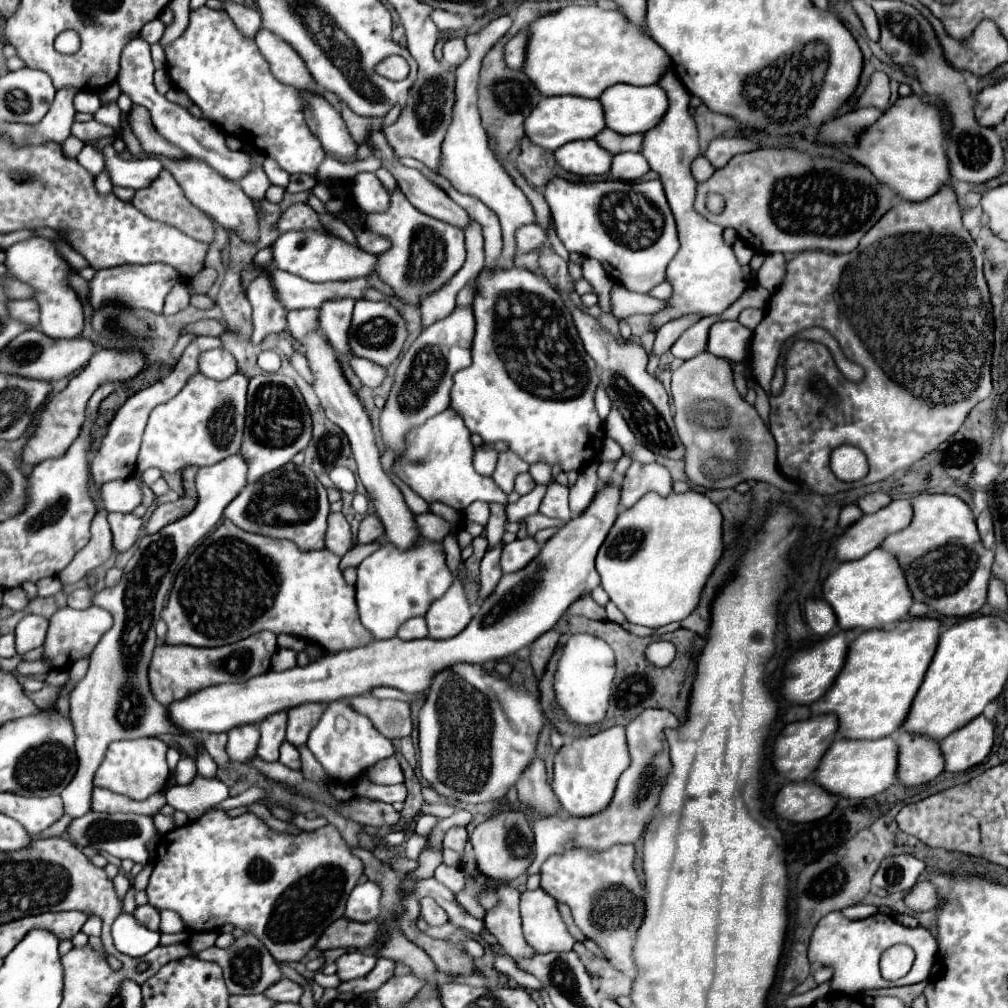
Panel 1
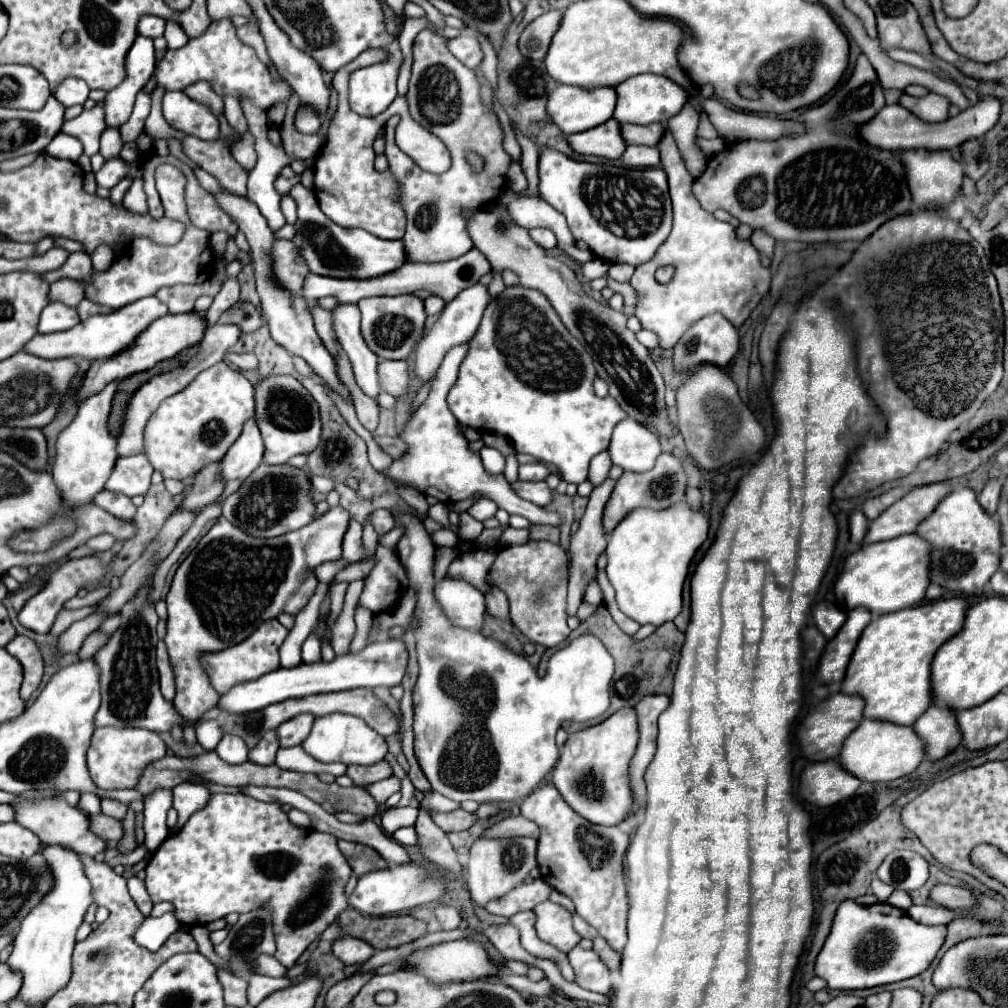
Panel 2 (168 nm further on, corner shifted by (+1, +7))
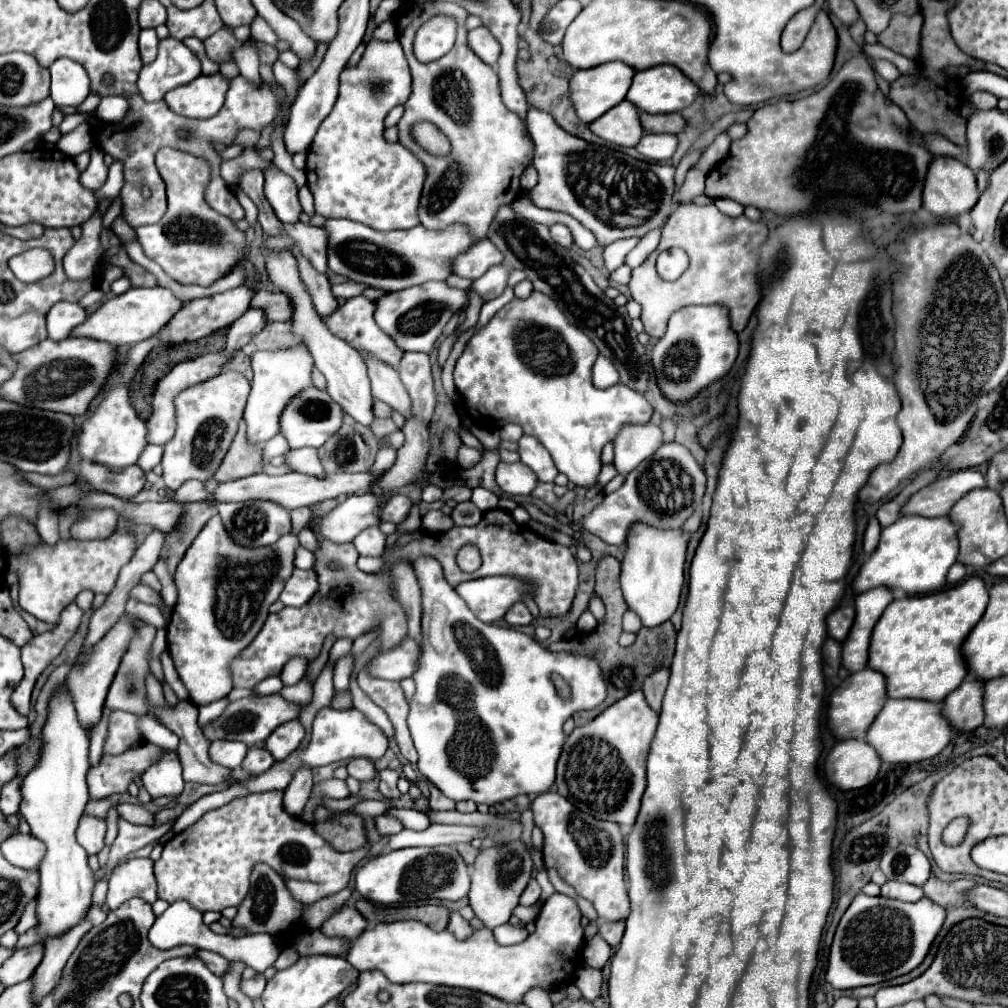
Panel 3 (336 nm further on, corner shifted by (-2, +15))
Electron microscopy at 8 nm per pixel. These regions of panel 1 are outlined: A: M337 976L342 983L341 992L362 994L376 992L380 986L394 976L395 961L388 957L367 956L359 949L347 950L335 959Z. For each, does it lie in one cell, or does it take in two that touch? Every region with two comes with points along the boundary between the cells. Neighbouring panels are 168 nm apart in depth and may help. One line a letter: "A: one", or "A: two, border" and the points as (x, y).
A: two, border (378, 958), (366, 975), (342, 981)

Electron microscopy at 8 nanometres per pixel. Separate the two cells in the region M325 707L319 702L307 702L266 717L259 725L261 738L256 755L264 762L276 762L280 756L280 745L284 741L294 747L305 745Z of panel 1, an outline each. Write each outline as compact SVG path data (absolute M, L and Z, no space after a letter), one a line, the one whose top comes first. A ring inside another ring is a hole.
M307 702L290 708L287 711L285 741L294 747L305 745L310 731L318 724L325 707L319 702Z
M287 710L275 712L266 717L259 725L261 738L256 755L264 762L276 762L280 756L280 745L285 741L287 730Z

